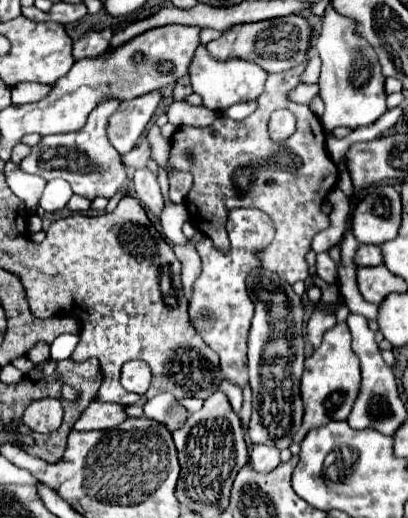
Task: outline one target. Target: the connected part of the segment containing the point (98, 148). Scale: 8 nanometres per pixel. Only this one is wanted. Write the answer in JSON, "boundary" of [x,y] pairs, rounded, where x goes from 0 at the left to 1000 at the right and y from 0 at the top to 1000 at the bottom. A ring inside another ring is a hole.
{"boundary":[[[260,189],[235,201],[235,208],[221,216],[221,228],[201,251],[181,259],[108,263],[88,282],[78,282],[74,297],[49,313],[49,324],[69,336],[103,340],[108,347],[152,344],[176,359],[181,375],[221,382],[221,386],[230,386],[235,378],[275,382],[314,344],[294,297],[279,290],[260,259],[265,228],[279,220],[279,212],[289,212],[294,201],[299,193],[289,189]]]}

